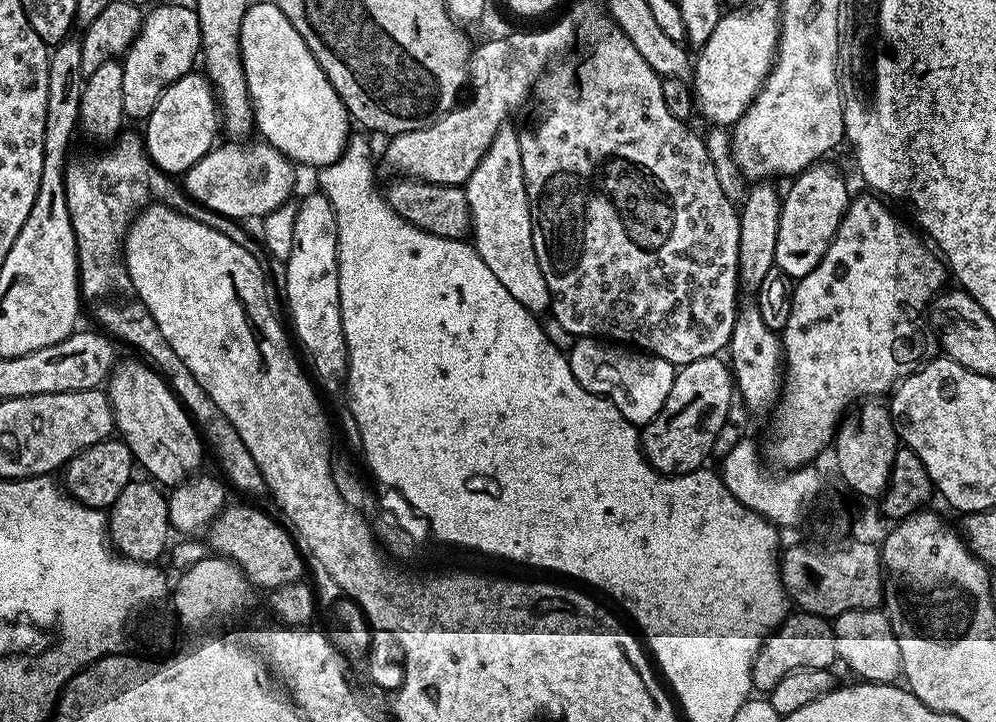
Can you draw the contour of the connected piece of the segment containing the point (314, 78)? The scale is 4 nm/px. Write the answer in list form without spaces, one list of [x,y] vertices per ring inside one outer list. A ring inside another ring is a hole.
[[[275,2],[249,3],[240,23],[240,53],[246,74],[246,86],[252,99],[255,131],[261,132],[264,135],[261,137],[266,143],[274,146],[283,156],[287,156],[297,165],[309,164],[313,170],[319,170],[333,164],[350,144],[348,111],[342,98],[338,98],[334,86],[326,78],[322,66],[318,66],[314,54],[310,54],[310,46],[306,46],[302,34],[294,30],[290,18],[282,14],[282,10]]]

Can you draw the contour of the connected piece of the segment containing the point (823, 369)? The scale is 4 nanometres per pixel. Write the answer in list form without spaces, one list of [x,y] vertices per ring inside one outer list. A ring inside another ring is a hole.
[[[867,195],[860,196],[857,200],[855,197],[849,203],[828,249],[822,254],[822,258],[818,264],[814,266],[814,270],[810,270],[810,274],[799,277],[792,288],[792,305],[790,306],[790,314],[786,318],[782,333],[786,375],[782,380],[782,391],[770,412],[770,417],[772,416],[772,429],[768,432],[768,441],[762,444],[763,455],[773,469],[791,470],[811,465],[813,463],[812,459],[827,444],[829,447],[833,443],[837,427],[842,419],[842,413],[845,410],[851,409],[861,398],[880,398],[883,397],[883,392],[885,394],[891,393],[896,385],[925,359],[924,351],[927,350],[928,344],[924,341],[924,328],[926,332],[926,324],[922,319],[922,313],[931,305],[937,293],[945,287],[944,276],[946,277],[946,265],[943,259],[925,243],[921,233],[911,223],[905,222],[903,224],[887,208],[889,205],[879,195]]]

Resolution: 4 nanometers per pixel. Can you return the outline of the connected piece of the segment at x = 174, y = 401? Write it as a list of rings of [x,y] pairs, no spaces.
[[[136,360],[117,363],[106,381],[106,395],[112,407],[115,431],[131,450],[133,461],[139,467],[141,464],[157,485],[175,486],[199,469],[196,467],[204,452],[206,456],[205,445],[180,397],[155,367],[147,368]]]

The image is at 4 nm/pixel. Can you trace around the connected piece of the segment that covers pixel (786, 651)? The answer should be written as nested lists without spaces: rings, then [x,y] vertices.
[[[793,611],[785,616],[783,624],[772,635],[764,639],[764,645],[752,663],[752,687],[757,693],[767,694],[794,670],[803,668],[831,669],[837,663],[834,646],[834,630],[831,623],[823,616],[815,616],[809,612]]]

